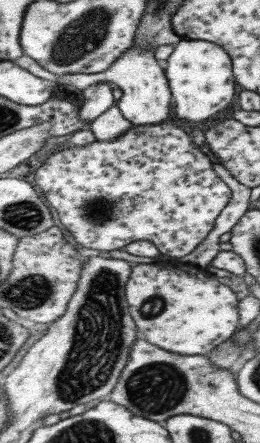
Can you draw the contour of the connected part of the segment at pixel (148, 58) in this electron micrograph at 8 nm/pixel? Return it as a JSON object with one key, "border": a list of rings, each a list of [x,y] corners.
{"border":[[[129,48],[123,56],[119,58],[111,68],[101,73],[69,73],[69,75],[55,74],[55,81],[61,86],[75,86],[81,91],[85,91],[89,86],[108,82],[122,91],[122,96],[118,102],[120,111],[125,118],[129,119],[133,126],[159,125],[169,115],[171,115],[171,104],[173,104],[173,94],[170,86],[170,78],[167,77],[167,69],[159,65],[158,57],[155,56],[155,48]]]}

